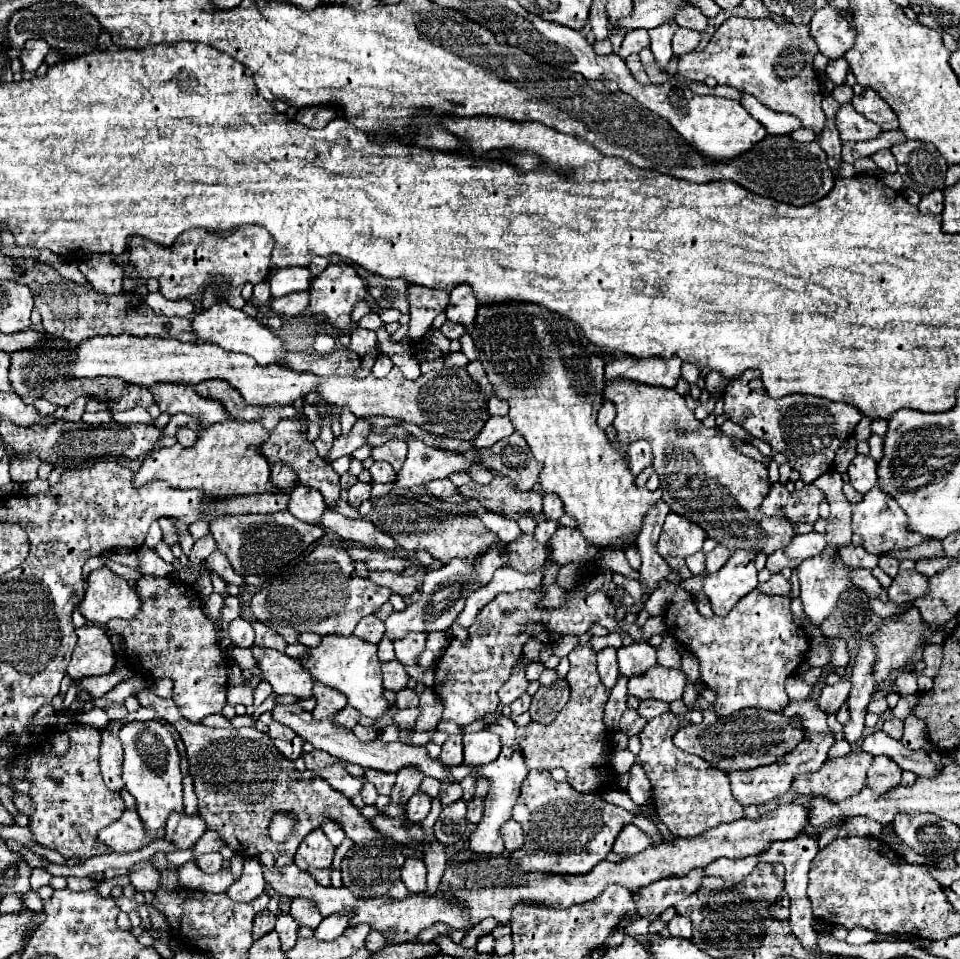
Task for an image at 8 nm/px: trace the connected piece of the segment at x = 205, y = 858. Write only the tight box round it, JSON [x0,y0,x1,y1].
[195,853,223,873]

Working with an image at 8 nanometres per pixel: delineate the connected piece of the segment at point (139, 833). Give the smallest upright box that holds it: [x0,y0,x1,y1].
[99,807,165,853]

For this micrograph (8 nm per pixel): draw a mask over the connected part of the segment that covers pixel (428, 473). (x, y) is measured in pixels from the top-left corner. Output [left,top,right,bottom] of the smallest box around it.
[371,439,471,497]

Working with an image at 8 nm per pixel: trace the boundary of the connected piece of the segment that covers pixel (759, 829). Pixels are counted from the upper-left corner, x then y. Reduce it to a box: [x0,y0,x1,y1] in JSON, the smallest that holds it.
[263,803,807,943]

